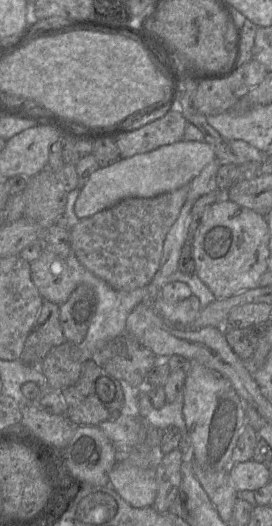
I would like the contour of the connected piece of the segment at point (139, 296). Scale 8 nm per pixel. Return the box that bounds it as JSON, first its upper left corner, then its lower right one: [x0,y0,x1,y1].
[66,249,148,356]

